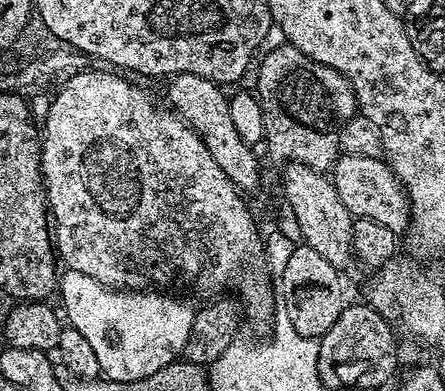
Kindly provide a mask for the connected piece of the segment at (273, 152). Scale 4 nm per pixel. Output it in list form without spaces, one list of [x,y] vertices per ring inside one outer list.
[[[282,42],[280,46],[271,48],[269,52],[266,50],[260,56],[261,64],[260,59],[256,64],[258,67],[255,94],[263,109],[264,146],[267,145],[268,155],[278,165],[294,162],[306,167],[316,167],[322,173],[328,172],[342,154],[342,127],[352,115],[358,114],[357,95],[353,92],[353,86],[326,63],[311,61],[307,53],[299,53],[299,49],[295,49],[290,43]]]

